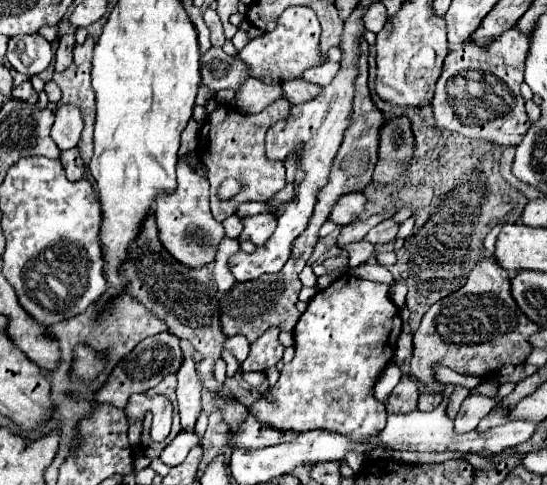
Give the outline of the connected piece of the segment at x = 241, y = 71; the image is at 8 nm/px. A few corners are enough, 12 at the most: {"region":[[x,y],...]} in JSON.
{"region":[[214,47],[200,59],[195,103],[214,91],[238,91],[250,79],[238,55]]}

